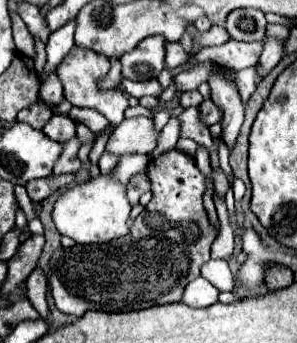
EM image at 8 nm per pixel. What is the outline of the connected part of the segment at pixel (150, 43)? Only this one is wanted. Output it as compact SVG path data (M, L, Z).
M148 37L138 43L136 49L124 53L122 61L122 77L130 81L154 79L164 69L164 37Z

